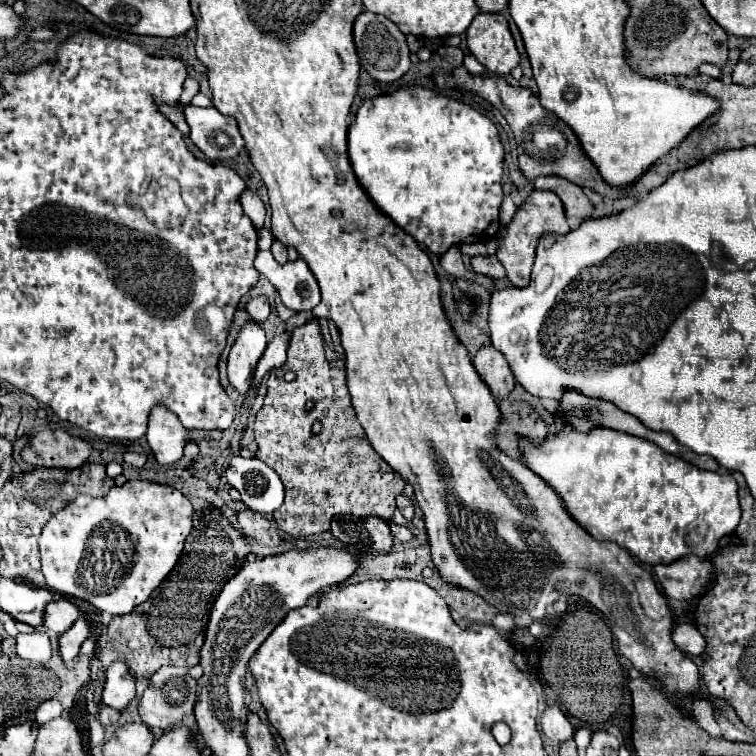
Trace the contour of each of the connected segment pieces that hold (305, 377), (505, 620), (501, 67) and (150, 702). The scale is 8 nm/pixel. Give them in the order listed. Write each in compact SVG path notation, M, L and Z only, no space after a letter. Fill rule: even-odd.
M317 319L307 321L305 325L297 327L291 333L289 339L289 349L287 349L287 363L281 369L271 371L269 381L267 381L267 395L265 403L259 409L255 417L255 441L257 441L257 457L265 461L271 469L277 471L285 485L285 501L283 505L273 513L277 527L295 537L307 537L315 533L323 533L329 529L331 517L339 513L349 513L349 515L359 515L359 517L381 517L389 521L395 511L395 497L403 493L405 481L383 461L383 457L369 445L367 435L363 433L363 427L359 425L353 405L351 405L351 395L347 393L347 375L345 375L345 365L343 363L329 363L325 359L323 351L323 337L319 335L321 327ZM285 371L293 371L297 377L295 381L287 383L283 379ZM313 401L315 407L311 411L305 409L305 403ZM315 421L321 421L321 433L313 433L311 425Z
M497 613L493 619L493 625L501 633L511 633L515 629L515 617L511 613Z
M479 13L467 29L467 47L491 73L507 75L519 65L519 53L501 13Z
M173 665L163 667L163 669L159 669L159 673L153 673L149 687L145 689L143 697L139 699L139 715L145 725L167 731L171 727L181 725L183 719L193 713L195 697L197 697L197 679L193 679L187 669L173 667Z

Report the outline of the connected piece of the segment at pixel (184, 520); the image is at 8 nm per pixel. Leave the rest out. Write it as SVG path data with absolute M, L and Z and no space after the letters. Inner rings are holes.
M127 481L105 497L79 495L57 511L39 535L47 589L89 601L111 615L131 613L175 567L191 527L191 503L169 485Z

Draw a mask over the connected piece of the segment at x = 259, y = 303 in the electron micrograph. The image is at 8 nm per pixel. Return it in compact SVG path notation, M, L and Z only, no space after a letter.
M255 297L247 303L247 313L251 315L251 319L257 323L257 325L263 325L269 317L269 303L265 297Z

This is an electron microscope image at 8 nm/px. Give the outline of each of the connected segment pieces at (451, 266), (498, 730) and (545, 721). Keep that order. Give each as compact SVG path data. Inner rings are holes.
M453 247L451 251L443 253L439 263L441 263L441 267L443 267L449 275L453 275L453 277L457 277L457 279L477 281L477 273L473 273L473 271L467 271L467 269L465 269L463 259L461 259L461 251L459 251L459 247Z
M497 722L491 727L495 740L500 745L506 745L511 741L511 731L504 722Z
M547 707L541 715L541 729L543 733L555 741L555 743L563 743L573 735L573 725L569 723L569 719L565 717L565 713L559 707Z

